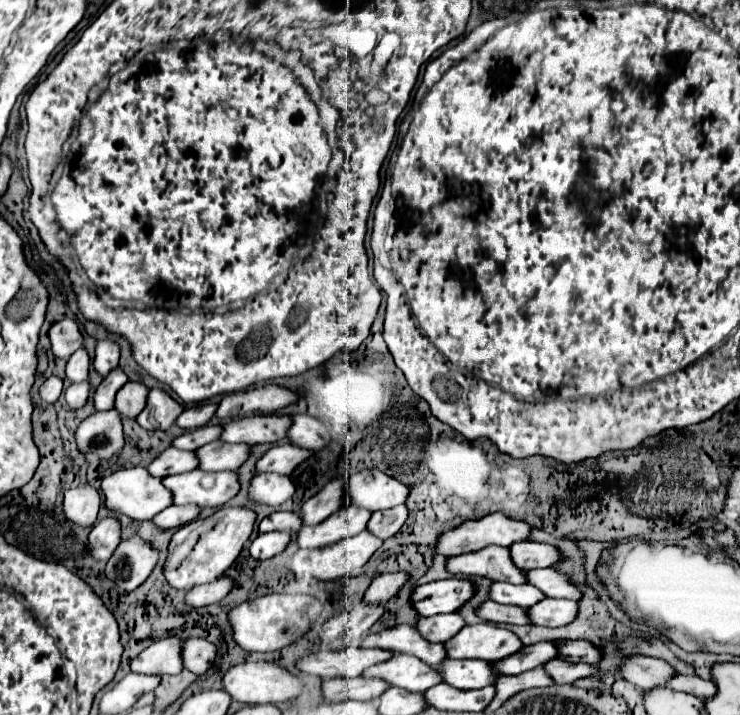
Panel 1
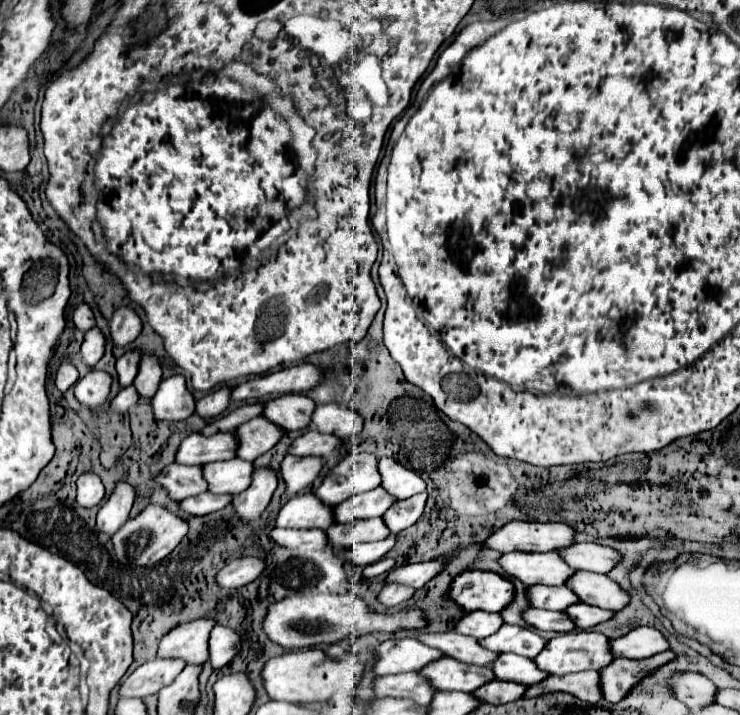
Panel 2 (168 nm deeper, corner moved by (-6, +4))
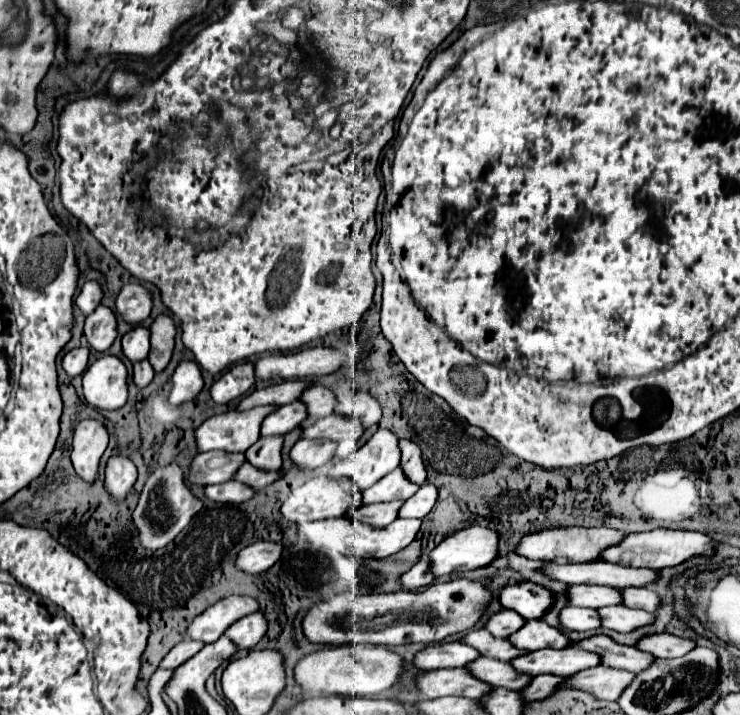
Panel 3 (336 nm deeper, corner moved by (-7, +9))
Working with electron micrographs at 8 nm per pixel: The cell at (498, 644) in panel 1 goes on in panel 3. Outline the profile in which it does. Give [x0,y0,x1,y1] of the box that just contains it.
[508,621,572,651]

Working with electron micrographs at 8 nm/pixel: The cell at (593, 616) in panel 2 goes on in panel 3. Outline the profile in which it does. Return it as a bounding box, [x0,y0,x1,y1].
[598,605,654,633]

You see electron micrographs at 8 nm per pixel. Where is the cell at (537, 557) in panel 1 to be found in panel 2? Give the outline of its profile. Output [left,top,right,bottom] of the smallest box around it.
[555,544,619,574]

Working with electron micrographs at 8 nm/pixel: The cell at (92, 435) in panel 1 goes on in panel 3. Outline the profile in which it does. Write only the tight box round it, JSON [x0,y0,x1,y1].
[132,359,154,389]

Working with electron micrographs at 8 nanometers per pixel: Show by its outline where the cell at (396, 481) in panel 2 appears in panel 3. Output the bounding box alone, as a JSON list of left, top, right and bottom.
[400,439,426,485]

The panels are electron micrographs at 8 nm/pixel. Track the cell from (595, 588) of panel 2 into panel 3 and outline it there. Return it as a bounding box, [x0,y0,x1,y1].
[624,587,662,613]

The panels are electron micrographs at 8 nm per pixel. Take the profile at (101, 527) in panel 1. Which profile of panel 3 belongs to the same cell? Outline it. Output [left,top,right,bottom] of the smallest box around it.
[106,451,136,499]

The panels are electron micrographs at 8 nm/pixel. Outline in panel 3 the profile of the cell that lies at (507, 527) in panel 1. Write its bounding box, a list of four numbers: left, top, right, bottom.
[516,527,626,563]

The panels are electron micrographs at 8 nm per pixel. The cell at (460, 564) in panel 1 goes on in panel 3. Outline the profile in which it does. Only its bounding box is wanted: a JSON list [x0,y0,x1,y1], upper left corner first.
[544,561,660,589]

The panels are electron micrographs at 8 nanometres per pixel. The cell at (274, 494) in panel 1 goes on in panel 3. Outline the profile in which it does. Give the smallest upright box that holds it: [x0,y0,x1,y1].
[290,439,338,469]

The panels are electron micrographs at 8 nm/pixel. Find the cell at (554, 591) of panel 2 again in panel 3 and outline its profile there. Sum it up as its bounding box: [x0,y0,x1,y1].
[568,585,622,609]

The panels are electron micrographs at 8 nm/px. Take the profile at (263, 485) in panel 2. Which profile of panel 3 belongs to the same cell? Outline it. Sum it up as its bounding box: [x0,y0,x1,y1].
[246,437,284,471]

